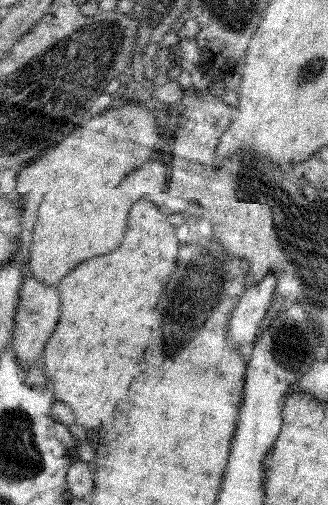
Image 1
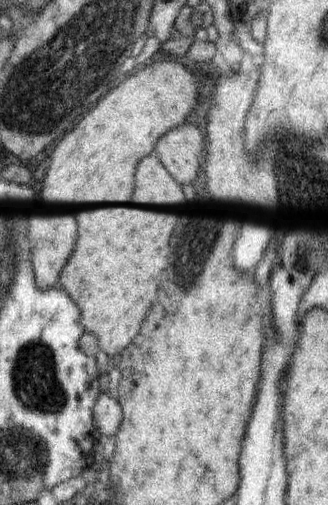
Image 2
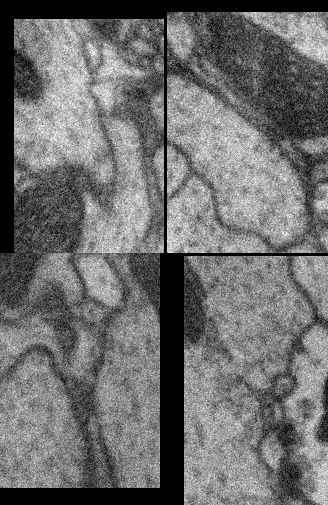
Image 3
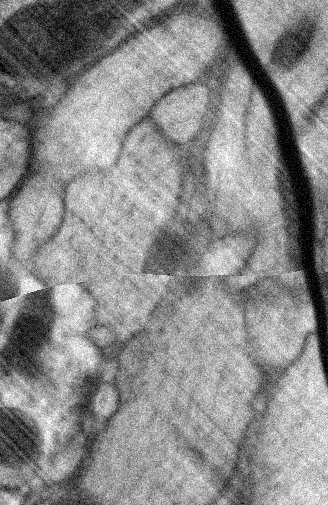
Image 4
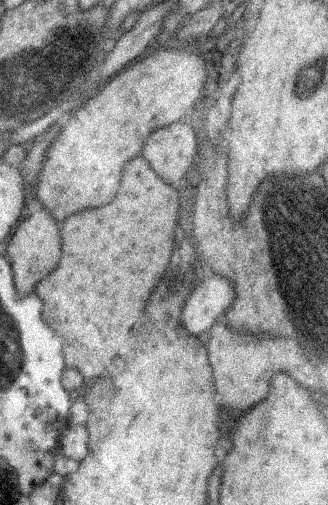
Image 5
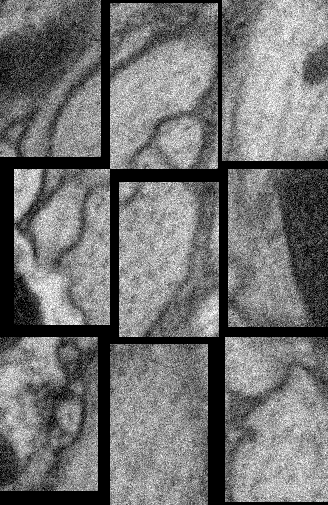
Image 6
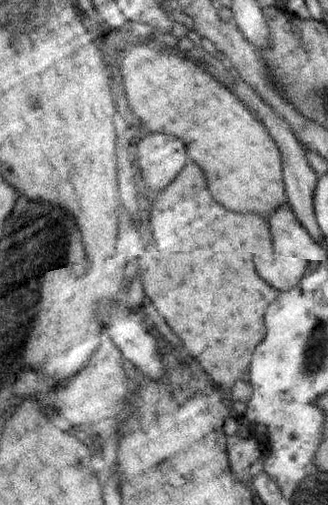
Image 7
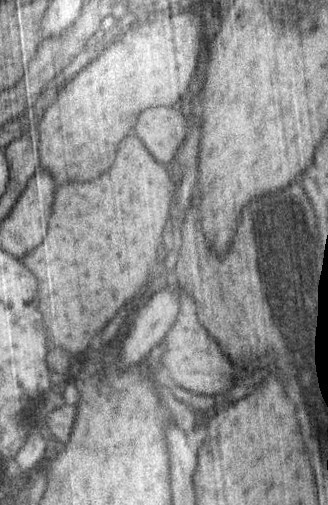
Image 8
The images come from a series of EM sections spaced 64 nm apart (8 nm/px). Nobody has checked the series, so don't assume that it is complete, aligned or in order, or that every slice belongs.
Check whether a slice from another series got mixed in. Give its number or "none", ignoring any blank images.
none

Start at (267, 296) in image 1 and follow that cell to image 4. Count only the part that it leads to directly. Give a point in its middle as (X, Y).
(228, 255)

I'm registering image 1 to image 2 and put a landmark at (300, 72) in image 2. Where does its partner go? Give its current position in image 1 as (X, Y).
(269, 119)

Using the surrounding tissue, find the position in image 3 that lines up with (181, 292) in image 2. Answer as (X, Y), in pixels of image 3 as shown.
(194, 338)

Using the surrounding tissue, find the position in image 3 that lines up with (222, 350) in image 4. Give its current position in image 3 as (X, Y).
(133, 373)

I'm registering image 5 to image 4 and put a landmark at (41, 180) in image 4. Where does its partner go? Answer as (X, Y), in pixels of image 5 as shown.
(35, 224)

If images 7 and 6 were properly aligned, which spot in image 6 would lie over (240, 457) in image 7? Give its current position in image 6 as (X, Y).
(71, 417)

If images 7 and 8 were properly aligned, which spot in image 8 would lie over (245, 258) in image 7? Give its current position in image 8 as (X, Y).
(54, 229)

